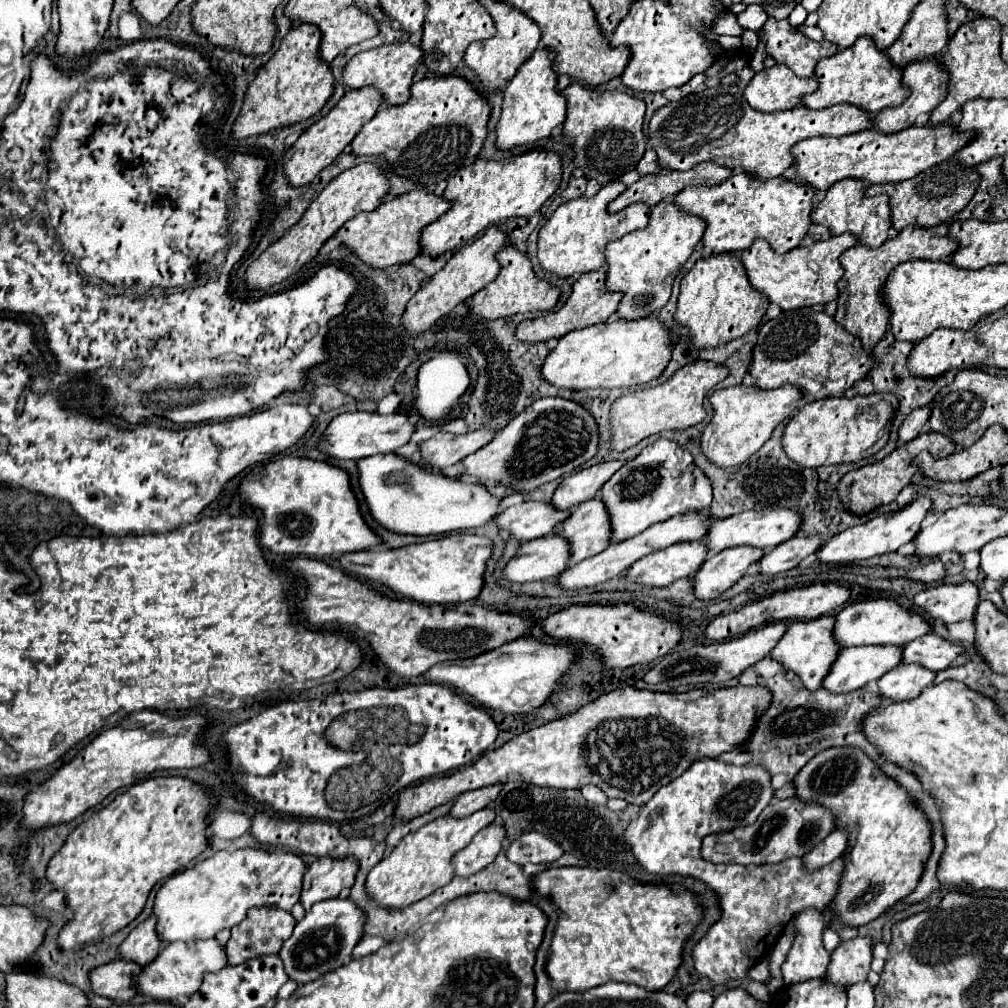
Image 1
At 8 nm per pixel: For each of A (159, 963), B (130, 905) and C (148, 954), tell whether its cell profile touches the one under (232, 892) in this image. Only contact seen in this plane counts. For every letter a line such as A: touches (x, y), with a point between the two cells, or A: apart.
A: touches (188, 942)
B: touches (175, 873)
C: touches (155, 930)

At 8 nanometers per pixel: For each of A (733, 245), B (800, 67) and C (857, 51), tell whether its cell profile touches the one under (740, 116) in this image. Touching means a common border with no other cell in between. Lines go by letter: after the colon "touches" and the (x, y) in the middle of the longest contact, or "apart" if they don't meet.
A: touches (755, 178)
B: apart
C: touches (835, 105)

